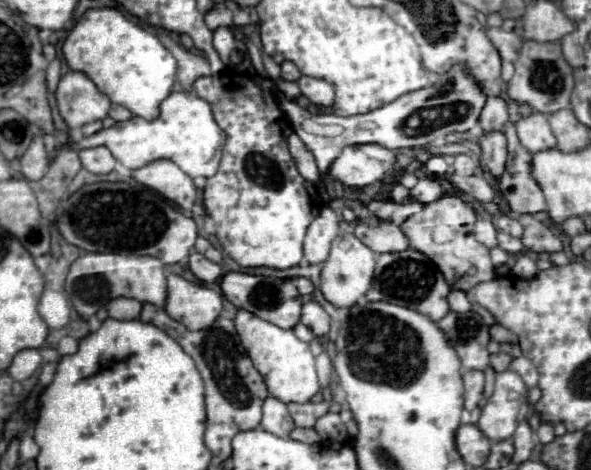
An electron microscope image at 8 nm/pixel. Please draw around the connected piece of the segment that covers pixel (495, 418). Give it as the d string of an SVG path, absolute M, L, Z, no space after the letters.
M504 370L496 374L494 394L488 398L478 420L478 428L492 440L512 438L518 426L520 406L528 398L528 388L522 382L520 374L514 370Z

